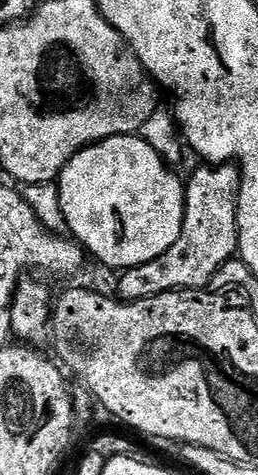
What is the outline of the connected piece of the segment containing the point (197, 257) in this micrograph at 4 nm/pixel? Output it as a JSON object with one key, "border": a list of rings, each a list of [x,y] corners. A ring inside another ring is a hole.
{"border":[[[233,162],[217,165],[198,165],[185,180],[186,208],[184,225],[176,245],[160,257],[144,265],[125,268],[118,279],[117,298],[127,303],[172,290],[206,289],[211,277],[238,255],[238,190],[242,184],[242,172]]]}

